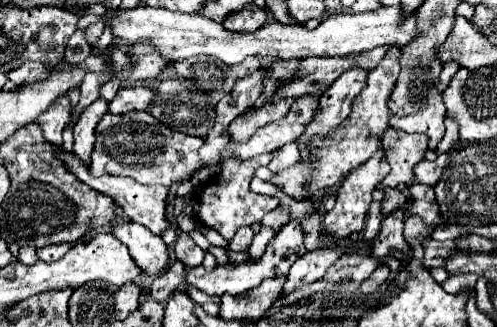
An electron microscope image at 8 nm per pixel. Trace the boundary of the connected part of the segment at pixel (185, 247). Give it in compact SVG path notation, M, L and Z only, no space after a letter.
M181 232L179 238L177 238L177 242L175 242L175 256L185 266L199 266L203 262L205 252L191 240L189 234Z

